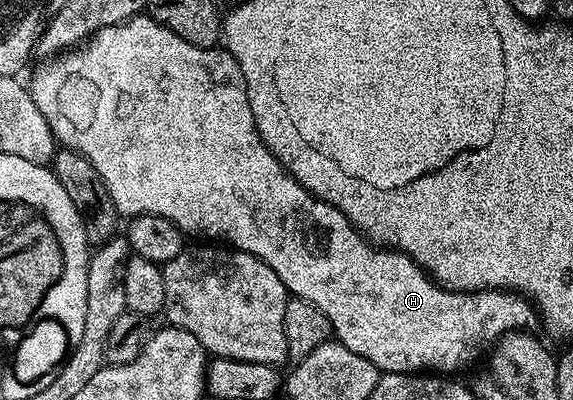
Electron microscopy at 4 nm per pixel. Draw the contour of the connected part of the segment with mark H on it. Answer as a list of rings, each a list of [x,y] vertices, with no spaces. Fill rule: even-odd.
[[[139,16],[137,18],[129,18],[127,22],[121,22],[115,26],[100,28],[91,36],[91,38],[87,38],[86,41],[81,43],[77,48],[71,48],[43,62],[46,63],[44,63],[43,66],[35,72],[34,79],[32,79],[31,82],[28,82],[28,89],[31,97],[35,100],[36,108],[47,118],[47,122],[51,126],[51,130],[57,141],[69,150],[80,152],[87,158],[87,160],[89,160],[92,164],[92,168],[96,168],[96,172],[100,172],[100,176],[104,180],[104,184],[108,188],[108,192],[116,204],[119,215],[133,216],[135,214],[159,214],[160,216],[164,216],[168,220],[175,222],[176,225],[179,226],[179,228],[181,228],[181,230],[183,230],[187,235],[203,234],[203,236],[206,237],[203,239],[206,240],[225,240],[231,247],[233,247],[233,249],[243,250],[252,256],[256,256],[260,260],[264,260],[264,264],[268,264],[268,268],[272,268],[272,272],[276,272],[276,276],[280,276],[280,280],[284,284],[284,288],[287,292],[293,295],[293,297],[308,300],[308,304],[316,304],[316,308],[320,308],[320,312],[324,312],[324,316],[328,316],[328,320],[332,327],[333,337],[337,339],[337,341],[342,342],[344,344],[344,348],[352,348],[352,352],[356,352],[356,356],[364,356],[368,360],[372,360],[372,364],[380,372],[385,372],[387,374],[416,374],[429,370],[434,372],[454,372],[450,370],[458,370],[461,366],[468,365],[470,358],[476,357],[482,349],[485,351],[487,348],[493,347],[494,343],[497,342],[498,339],[503,338],[503,336],[510,333],[511,330],[529,331],[531,329],[530,325],[532,325],[533,322],[535,325],[536,310],[530,299],[524,298],[520,294],[515,294],[512,290],[447,290],[446,287],[441,286],[440,283],[434,281],[434,279],[431,278],[425,270],[420,269],[407,254],[402,254],[398,250],[392,250],[389,248],[379,248],[377,245],[371,244],[364,237],[362,231],[358,230],[351,224],[348,220],[348,216],[344,216],[344,212],[340,212],[335,206],[328,204],[324,200],[315,198],[313,194],[309,194],[309,192],[292,177],[290,172],[282,167],[278,157],[275,156],[274,153],[271,152],[271,150],[264,144],[264,140],[256,128],[256,120],[252,116],[252,104],[248,100],[248,88],[244,84],[244,72],[240,72],[240,64],[238,63],[238,60],[234,59],[226,48],[207,48],[204,46],[197,46],[196,44],[188,44],[188,40],[184,40],[180,36],[176,36],[167,28],[167,26],[160,24],[154,18],[149,16]]]

